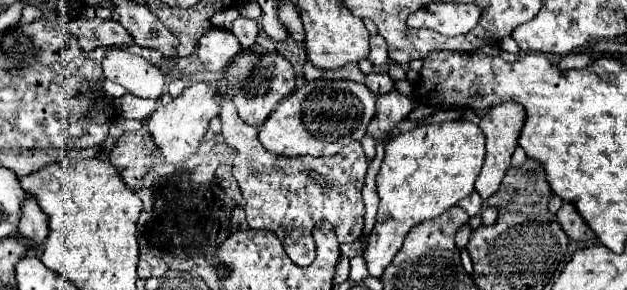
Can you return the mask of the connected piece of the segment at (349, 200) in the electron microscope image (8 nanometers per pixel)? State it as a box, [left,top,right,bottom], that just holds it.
[219,97,367,267]

